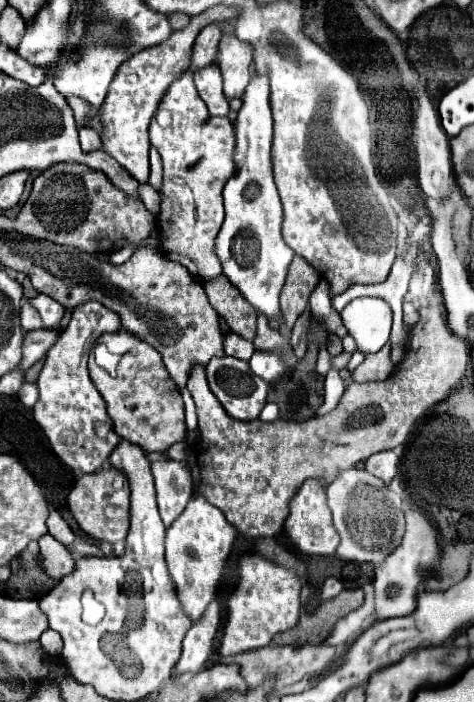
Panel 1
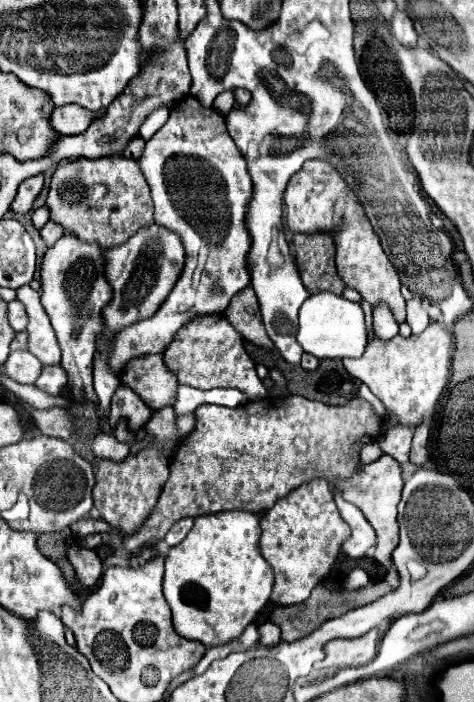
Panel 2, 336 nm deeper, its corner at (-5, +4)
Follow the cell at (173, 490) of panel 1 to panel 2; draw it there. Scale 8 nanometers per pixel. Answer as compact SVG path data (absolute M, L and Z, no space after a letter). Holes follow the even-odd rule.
M184 517L184 519L180 519L178 523L174 523L174 527L166 533L166 545L168 547L172 547L172 545L178 545L184 537L186 537L186 533L192 529L192 525L194 525L194 519L190 519L190 517Z

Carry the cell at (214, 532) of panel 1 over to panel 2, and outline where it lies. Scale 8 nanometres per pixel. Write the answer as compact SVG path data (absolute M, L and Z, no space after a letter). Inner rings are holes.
M218 511L194 519L194 527L186 535L186 539L174 545L166 557L164 597L172 609L172 623L178 635L212 647L238 637L244 627L252 623L252 619L270 599L274 585L272 567L262 557L258 541L260 523L258 517L250 511Z

